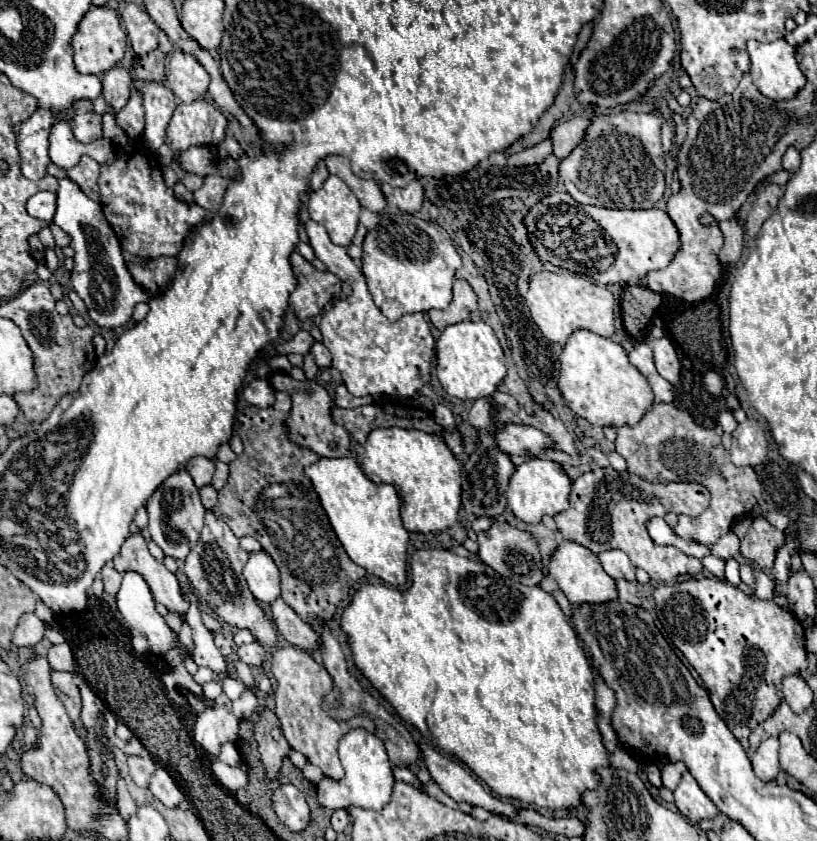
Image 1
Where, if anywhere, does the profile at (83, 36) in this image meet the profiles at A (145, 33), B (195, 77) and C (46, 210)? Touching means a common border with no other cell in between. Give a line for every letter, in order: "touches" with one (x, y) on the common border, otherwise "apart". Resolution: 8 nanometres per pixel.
A: touches (123, 28)
B: apart
C: apart

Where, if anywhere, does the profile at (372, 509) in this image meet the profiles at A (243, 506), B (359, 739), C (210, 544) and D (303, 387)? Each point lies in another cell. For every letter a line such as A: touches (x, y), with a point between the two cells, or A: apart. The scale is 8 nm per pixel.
A: touches (328, 518)
B: apart
C: apart
D: touches (334, 457)

